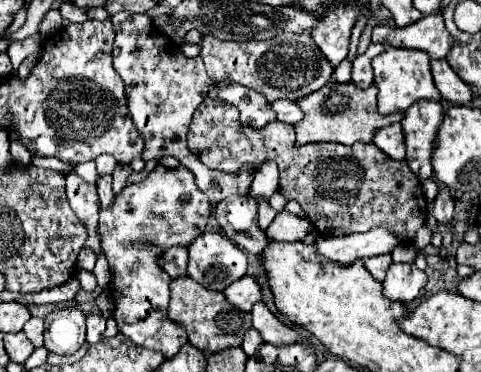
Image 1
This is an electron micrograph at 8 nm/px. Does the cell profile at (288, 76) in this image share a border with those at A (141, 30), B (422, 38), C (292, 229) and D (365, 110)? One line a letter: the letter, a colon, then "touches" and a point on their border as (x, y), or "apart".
A: touches (240, 85)
B: apart
C: apart
D: touches (314, 91)

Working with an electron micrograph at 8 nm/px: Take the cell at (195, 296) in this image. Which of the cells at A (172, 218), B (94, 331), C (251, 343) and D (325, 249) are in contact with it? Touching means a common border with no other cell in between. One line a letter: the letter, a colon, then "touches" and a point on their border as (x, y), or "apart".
A: touches (170, 318)
B: apart
C: touches (242, 338)
D: apart

